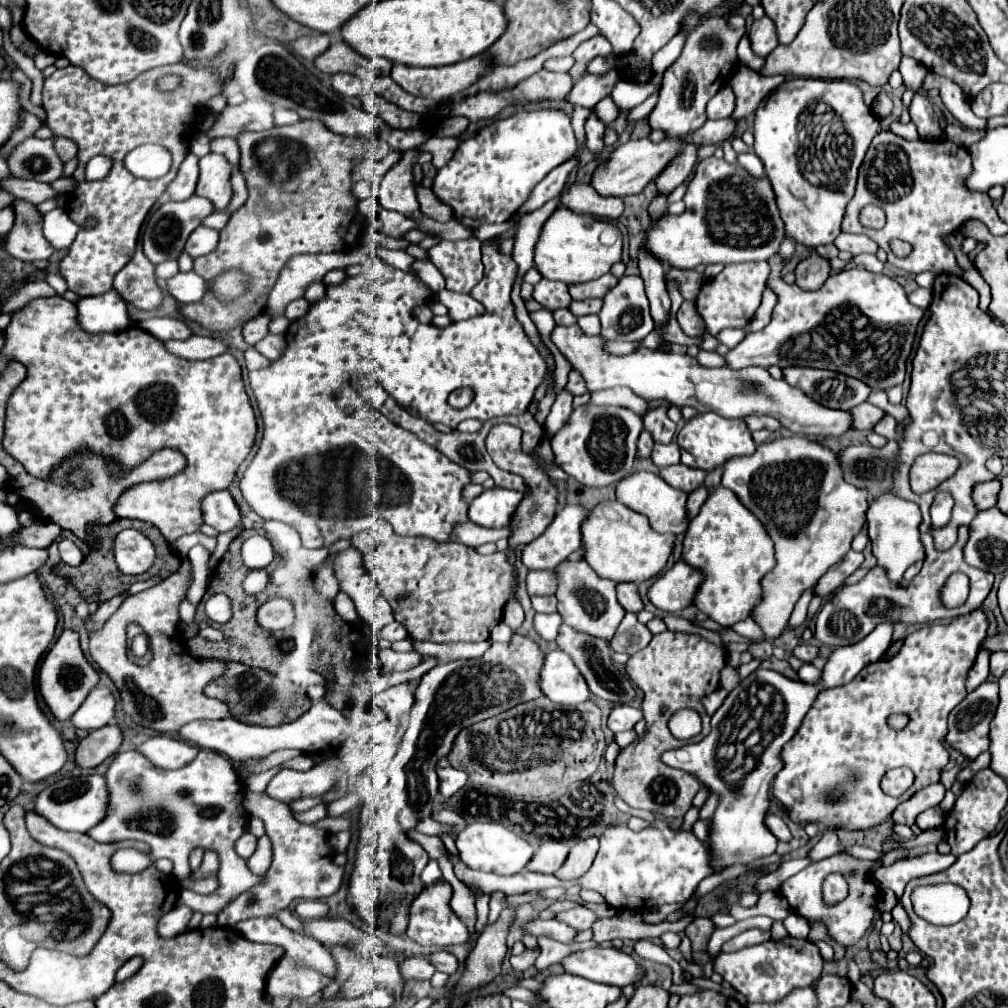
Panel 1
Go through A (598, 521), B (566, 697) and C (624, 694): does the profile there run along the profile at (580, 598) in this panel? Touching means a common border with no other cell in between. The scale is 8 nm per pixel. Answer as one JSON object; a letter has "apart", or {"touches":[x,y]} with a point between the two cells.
{"A":{"touches":[596,572]},"B":"apart","C":{"touches":[585,632]}}

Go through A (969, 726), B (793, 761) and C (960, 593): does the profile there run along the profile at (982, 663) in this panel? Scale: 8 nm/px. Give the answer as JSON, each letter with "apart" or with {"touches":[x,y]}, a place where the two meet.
{"A":{"touches":[978,686]},"B":{"touches":[969,670]},"C":"apart"}

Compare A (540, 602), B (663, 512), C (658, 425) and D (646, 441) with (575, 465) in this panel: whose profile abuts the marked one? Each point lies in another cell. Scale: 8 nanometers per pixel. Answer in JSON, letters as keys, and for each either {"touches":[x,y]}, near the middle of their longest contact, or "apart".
{"A":"apart","B":{"touches":[628,475]},"C":{"touches":[642,421]},"D":{"touches":[637,444]}}

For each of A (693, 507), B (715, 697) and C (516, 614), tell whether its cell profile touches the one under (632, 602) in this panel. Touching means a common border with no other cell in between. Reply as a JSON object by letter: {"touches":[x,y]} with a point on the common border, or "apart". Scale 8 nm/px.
{"A":"apart","B":"apart","C":"apart"}

